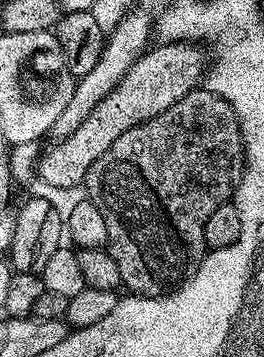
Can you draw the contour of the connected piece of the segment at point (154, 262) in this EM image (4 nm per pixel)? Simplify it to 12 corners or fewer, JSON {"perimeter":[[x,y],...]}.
{"perimeter":[[208,89],[127,129],[83,187],[126,292],[207,254],[245,145]]}

